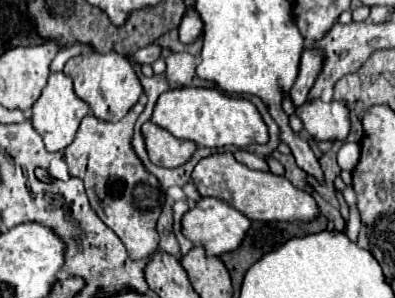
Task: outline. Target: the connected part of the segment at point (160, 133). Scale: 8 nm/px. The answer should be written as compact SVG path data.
M146 121L142 125L142 133L144 133L146 149L152 163L160 167L180 167L196 151L196 143L176 139L172 133L168 133L166 129L158 127L152 121Z

